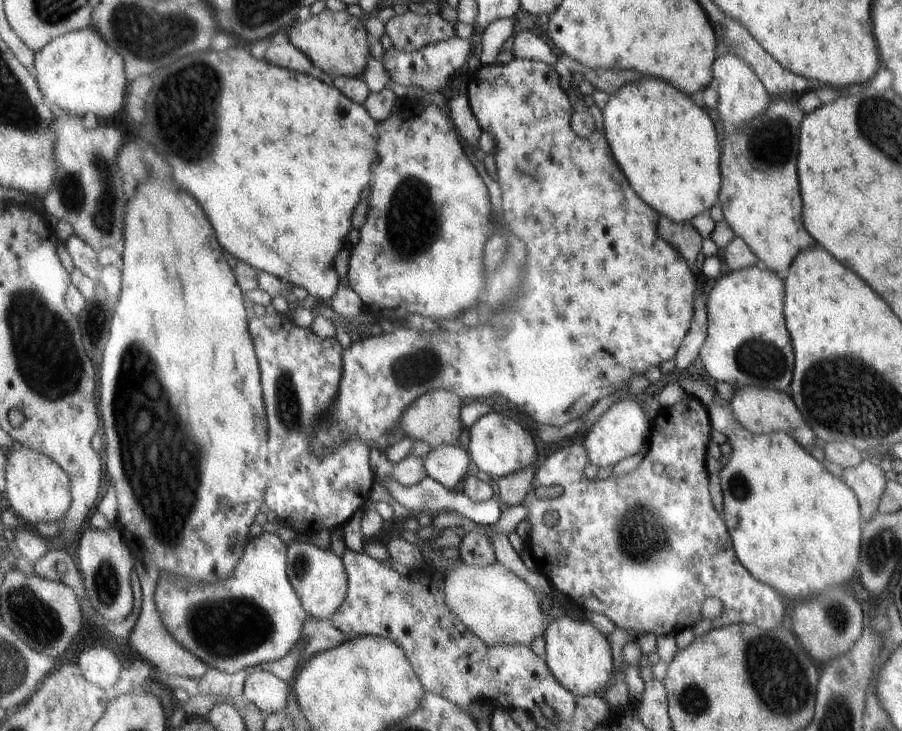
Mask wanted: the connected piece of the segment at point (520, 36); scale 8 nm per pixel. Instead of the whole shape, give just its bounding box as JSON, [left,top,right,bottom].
[511,30,558,67]

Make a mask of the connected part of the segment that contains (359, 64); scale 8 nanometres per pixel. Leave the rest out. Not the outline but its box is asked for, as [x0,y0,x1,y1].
[287,9,373,82]

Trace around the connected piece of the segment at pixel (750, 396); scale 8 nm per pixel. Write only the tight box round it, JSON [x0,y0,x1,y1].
[729,387,816,448]

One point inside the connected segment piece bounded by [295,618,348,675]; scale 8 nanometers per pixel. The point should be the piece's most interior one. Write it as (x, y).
(319, 635)

